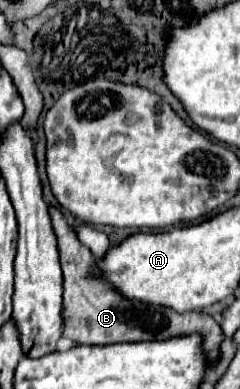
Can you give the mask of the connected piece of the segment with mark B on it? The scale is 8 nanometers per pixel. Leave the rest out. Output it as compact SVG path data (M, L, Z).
M49 208L53 220L53 232L57 236L59 260L65 278L63 294L63 318L65 330L63 336L75 344L115 344L115 342L139 342L139 340L167 340L173 336L185 336L199 332L203 334L203 346L213 352L223 340L219 324L201 312L175 312L171 308L159 308L155 304L143 304L139 300L127 300L115 288L109 288L109 282L103 274L95 270L95 258L89 248L85 248L73 226L57 208Z

